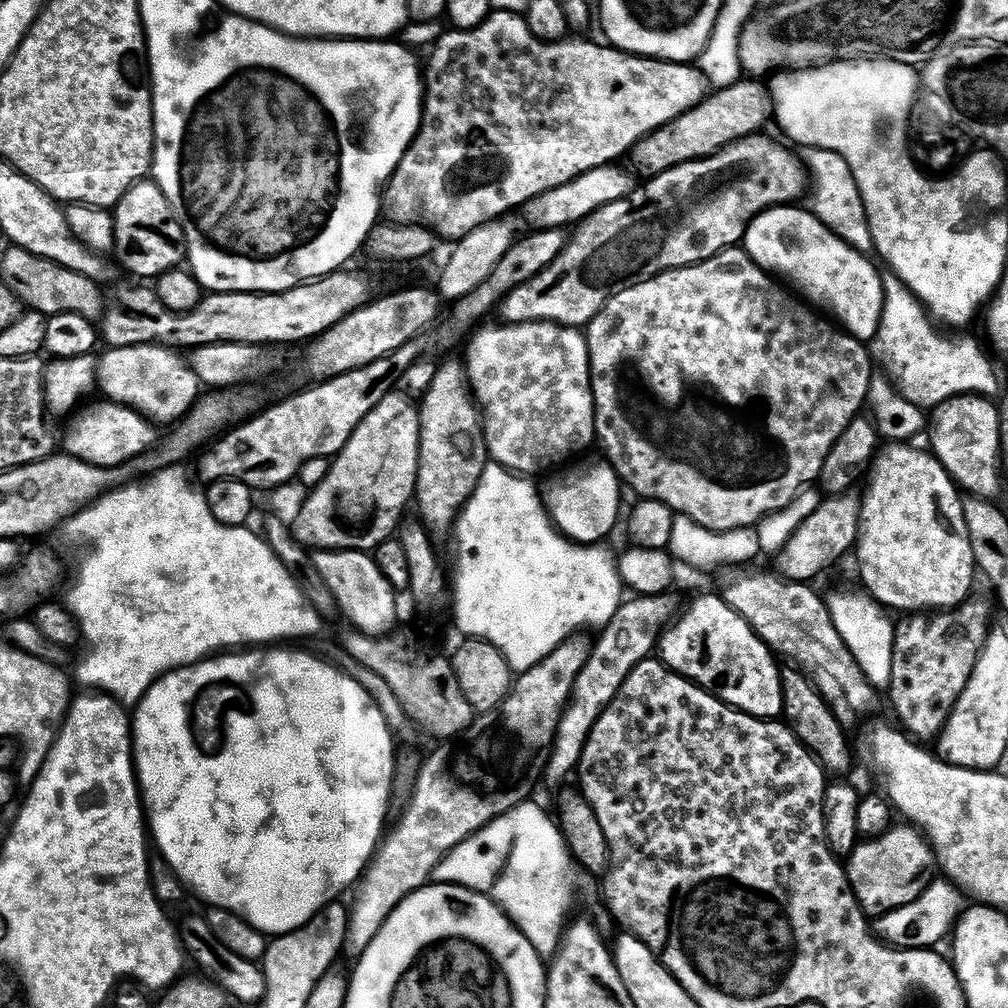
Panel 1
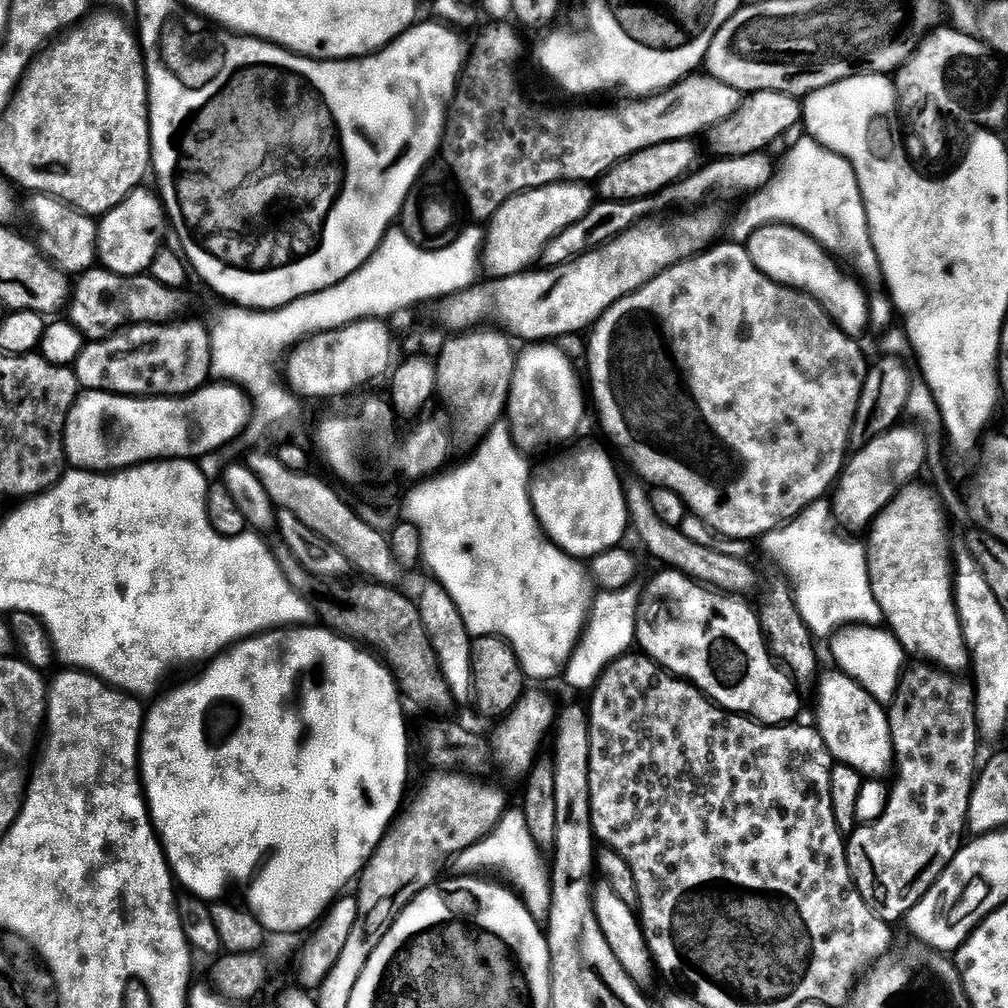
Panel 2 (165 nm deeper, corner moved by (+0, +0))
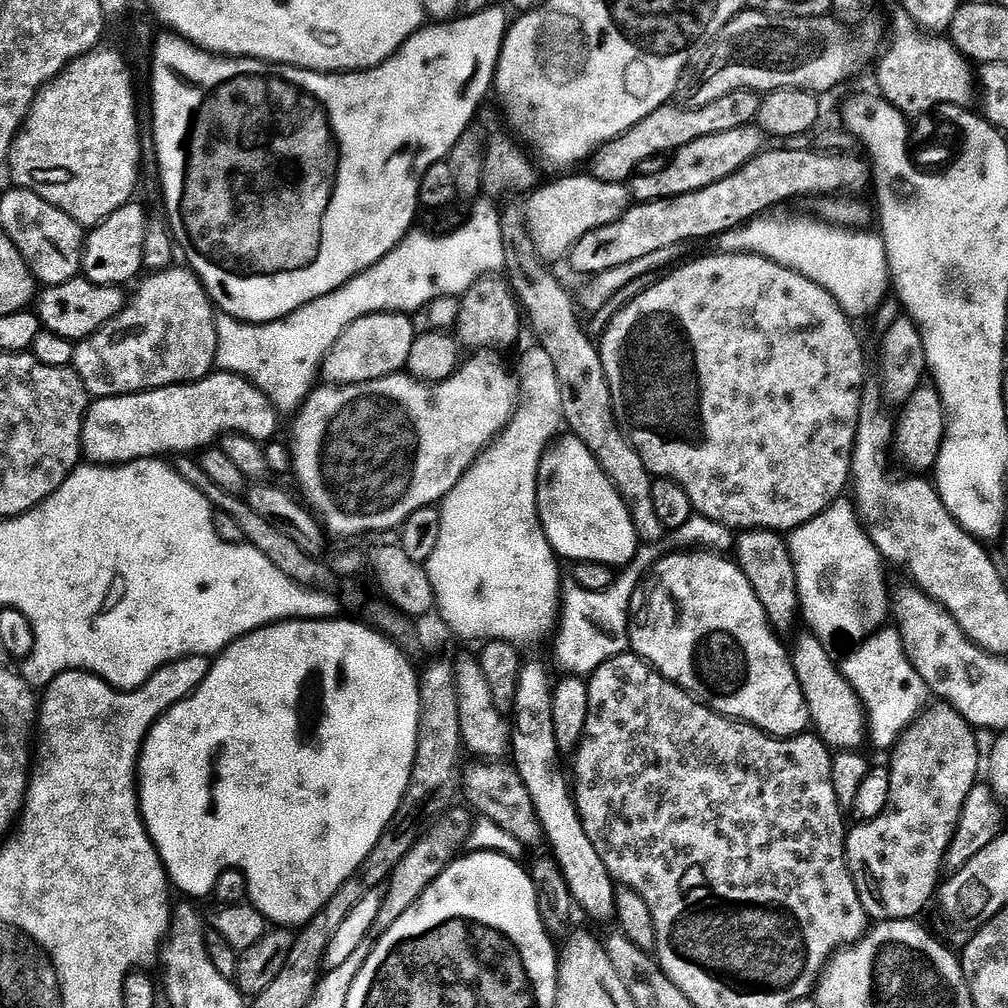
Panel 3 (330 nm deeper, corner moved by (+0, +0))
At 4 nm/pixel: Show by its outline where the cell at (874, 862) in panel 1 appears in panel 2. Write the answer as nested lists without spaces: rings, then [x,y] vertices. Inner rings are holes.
[[[916,662],[916,665],[905,667],[900,684],[896,687],[896,695],[892,697],[887,705],[888,725],[890,726],[890,734],[892,735],[892,750],[894,753],[895,771],[900,771],[896,776],[896,785],[891,785],[888,793],[888,805],[882,814],[882,818],[878,818],[878,822],[873,824],[859,825],[847,837],[846,847],[848,849],[848,865],[850,866],[850,874],[852,880],[856,883],[858,894],[862,894],[862,898],[866,902],[866,906],[870,906],[870,910],[874,910],[874,914],[878,914],[878,918],[895,922],[895,920],[903,921],[907,917],[909,910],[916,905],[924,895],[930,890],[930,886],[934,886],[934,882],[946,870],[946,866],[950,863],[957,852],[962,847],[962,839],[960,835],[965,835],[966,821],[968,819],[968,803],[972,797],[972,785],[974,777],[978,772],[978,763],[976,764],[976,751],[982,745],[981,737],[978,735],[976,727],[976,702],[974,692],[971,687],[968,688],[964,684],[959,684],[957,677],[953,673],[933,666],[928,662]]]

